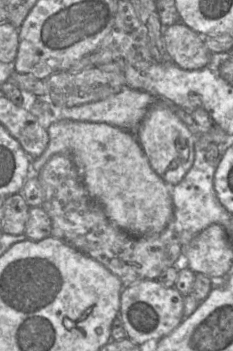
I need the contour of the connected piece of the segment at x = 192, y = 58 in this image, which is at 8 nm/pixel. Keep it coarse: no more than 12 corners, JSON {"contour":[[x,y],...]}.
{"contour":[[183,22],[165,27],[170,60],[201,69],[211,52],[204,37]]}

